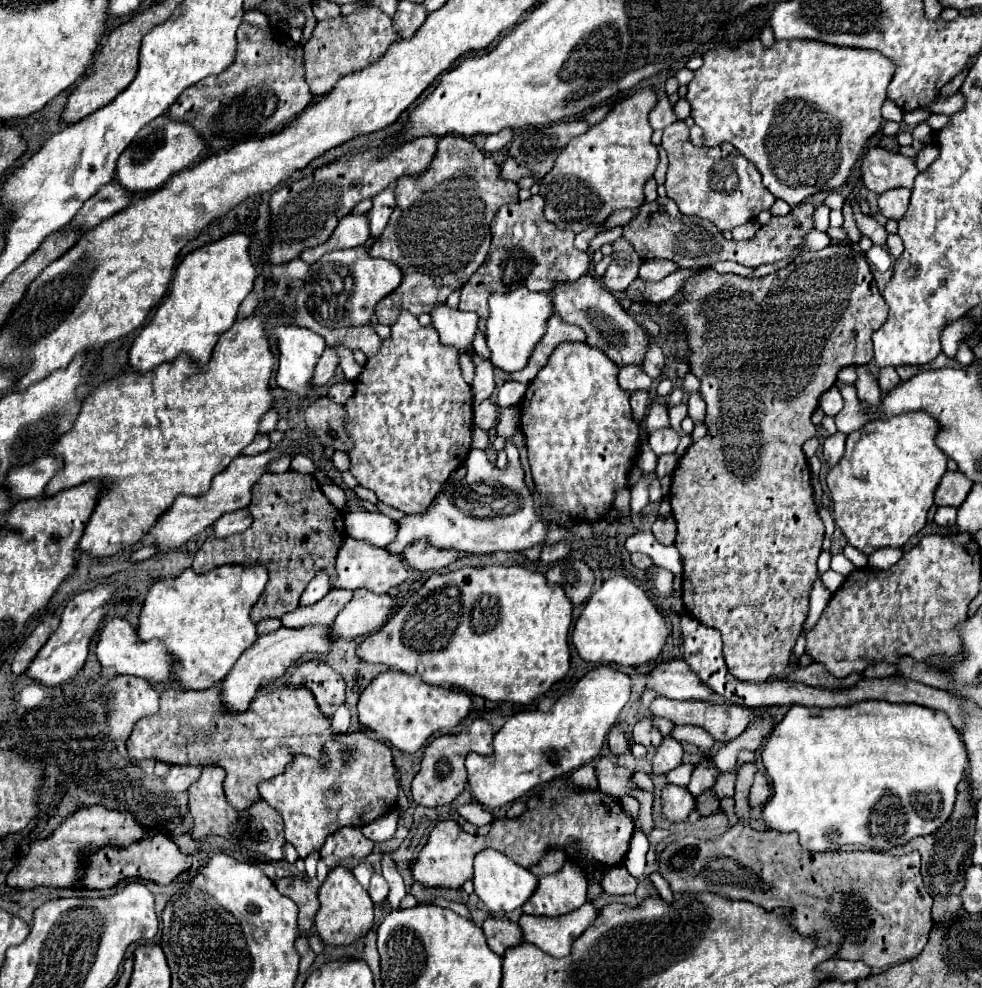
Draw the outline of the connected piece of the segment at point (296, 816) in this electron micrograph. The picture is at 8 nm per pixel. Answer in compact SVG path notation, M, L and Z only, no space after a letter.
M356 730L330 738L324 744L322 758L310 758L304 754L294 756L286 770L262 782L258 792L282 816L286 842L296 848L300 858L306 858L310 852L320 850L326 836L338 828L362 828L378 816L394 810L398 782L390 748Z

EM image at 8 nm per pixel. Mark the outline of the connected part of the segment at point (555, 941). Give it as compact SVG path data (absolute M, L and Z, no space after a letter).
M592 902L582 904L578 910L562 916L528 916L522 914L520 926L524 932L524 942L532 942L554 958L568 956L572 942L596 920L598 912Z

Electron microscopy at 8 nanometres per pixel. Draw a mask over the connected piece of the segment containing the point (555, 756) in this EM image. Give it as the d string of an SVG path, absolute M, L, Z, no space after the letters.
M598 666L590 670L588 674L584 674L568 694L560 696L548 712L532 710L532 712L514 714L494 736L494 754L482 756L482 754L470 752L466 756L468 786L472 790L472 796L482 806L496 810L496 808L512 804L516 798L520 798L534 786L552 782L556 778L566 778L574 770L586 764L594 764L600 758L606 734L616 724L616 718L620 710L626 706L628 698L630 698L630 678L624 672L614 670L612 666Z

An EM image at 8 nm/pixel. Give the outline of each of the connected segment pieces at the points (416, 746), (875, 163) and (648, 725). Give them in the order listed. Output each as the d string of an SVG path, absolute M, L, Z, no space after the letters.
M388 670L378 674L362 690L358 700L358 720L362 726L374 730L380 740L390 742L402 752L414 754L428 742L432 734L440 730L450 730L460 724L460 720L468 716L470 708L472 700L464 692L454 692L442 686L430 686L418 676Z
M880 146L868 148L868 152L862 158L860 172L862 184L876 194L882 194L884 190L898 186L912 188L914 178L918 176L912 158L902 156L900 152L888 152Z
M648 718L640 720L634 730L632 730L632 740L636 744L642 744L646 748L658 748L662 742L662 734L658 732L658 728L652 726L652 722Z

